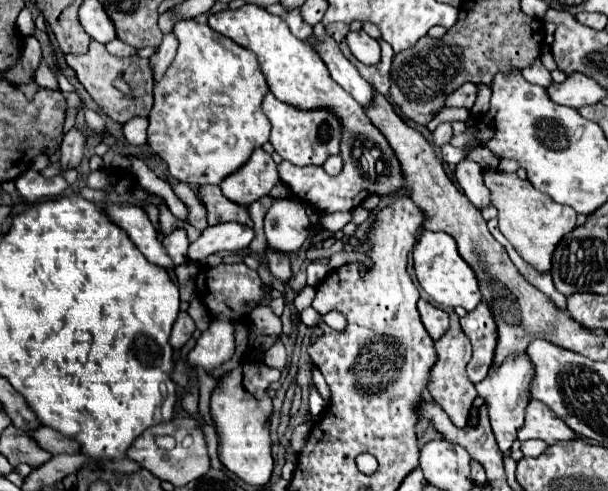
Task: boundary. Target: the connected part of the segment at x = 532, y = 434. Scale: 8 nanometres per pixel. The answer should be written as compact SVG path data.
M529 399L525 407L525 423L519 429L519 441L525 439L543 439L547 445L557 441L575 439L577 435L563 423L563 419L555 417L549 407L537 399Z

